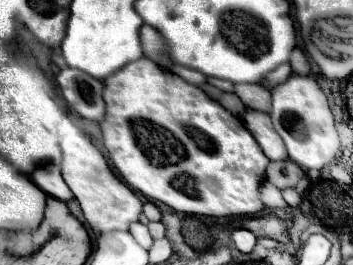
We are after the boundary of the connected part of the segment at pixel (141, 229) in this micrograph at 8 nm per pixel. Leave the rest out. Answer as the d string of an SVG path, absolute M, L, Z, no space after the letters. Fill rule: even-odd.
M132 223L130 227L128 227L128 231L132 233L132 237L144 247L144 249L148 249L150 245L152 245L152 237L150 237L150 233L148 233L148 227L146 225L142 225L142 223Z

